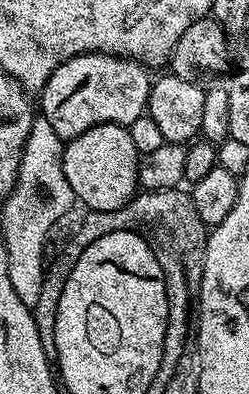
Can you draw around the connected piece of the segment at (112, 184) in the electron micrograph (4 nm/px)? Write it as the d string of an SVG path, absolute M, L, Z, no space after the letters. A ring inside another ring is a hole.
M121 122L96 125L71 140L62 152L62 164L75 200L94 211L118 212L135 198L140 187L140 156L136 145L132 145L129 130Z

